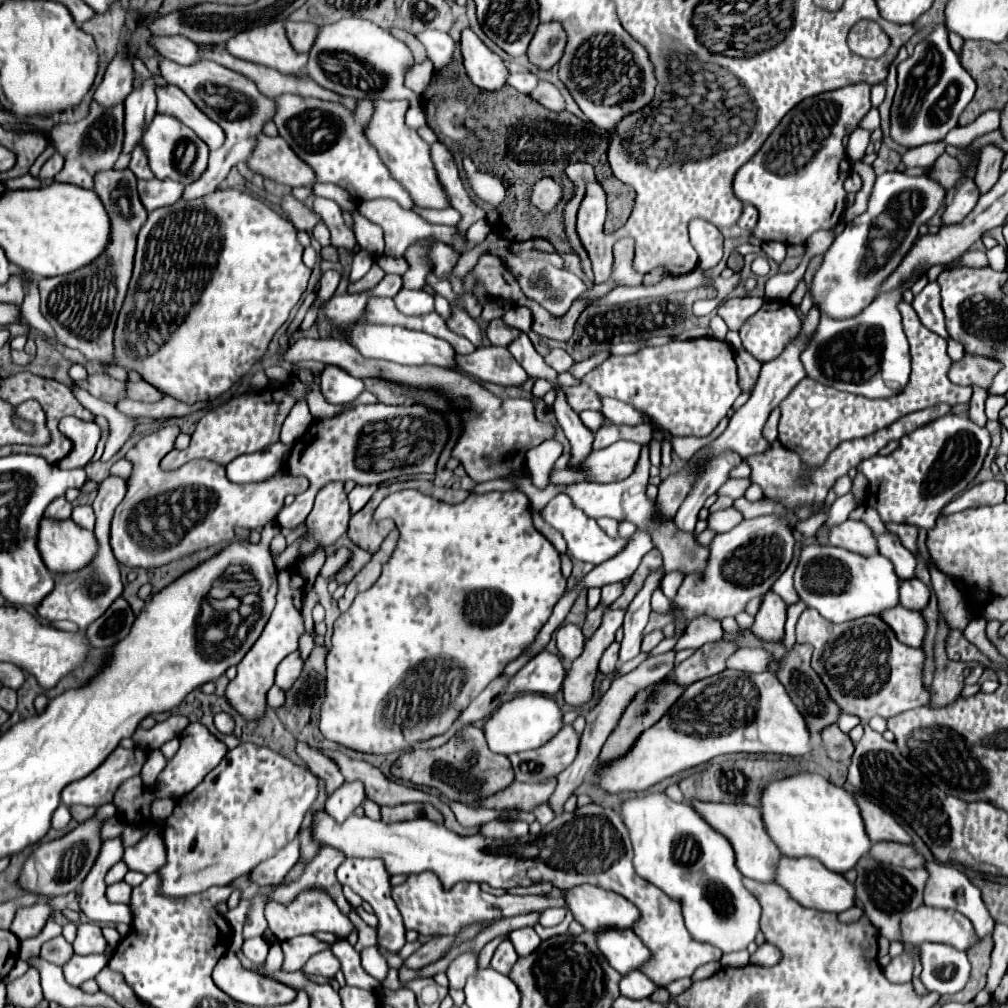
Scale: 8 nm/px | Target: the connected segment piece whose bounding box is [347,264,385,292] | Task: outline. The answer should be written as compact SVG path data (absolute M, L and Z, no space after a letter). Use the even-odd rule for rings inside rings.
M373 264L371 270L367 272L367 276L363 276L363 278L357 280L357 282L351 282L347 290L349 290L349 292L365 292L365 290L369 290L369 288L375 288L383 276L385 276L385 272L383 272L377 264Z

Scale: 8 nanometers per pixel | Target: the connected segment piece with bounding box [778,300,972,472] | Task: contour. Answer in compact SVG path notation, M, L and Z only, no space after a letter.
M901 300L897 308L903 318L903 330L905 330L905 336L911 346L911 362L913 362L909 384L903 388L901 394L891 396L891 398L871 400L865 396L841 392L831 386L819 384L813 378L805 378L779 404L781 410L778 424L779 442L785 448L789 448L791 452L797 452L803 466L809 472L821 468L827 462L829 454L845 440L869 436L869 434L893 424L901 416L921 410L921 408L927 408L927 406L933 406L937 402L949 402L951 406L955 406L957 402L969 402L969 398L972 396L972 387L955 386L947 376L949 368L953 364L951 358L947 356L947 340L943 340L941 336L927 330L919 322L911 304L907 304L905 300Z

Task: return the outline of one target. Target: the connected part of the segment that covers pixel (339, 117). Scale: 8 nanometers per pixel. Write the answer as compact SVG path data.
M281 94L277 98L277 116L273 118L273 122L279 128L279 136L289 142L291 150L317 172L319 182L333 182L349 190L349 194L357 202L371 198L389 198L397 200L401 208L413 210L415 202L411 194L391 176L377 148L365 136L365 128L371 118L373 100L359 100L355 104L355 110L351 110L339 102Z

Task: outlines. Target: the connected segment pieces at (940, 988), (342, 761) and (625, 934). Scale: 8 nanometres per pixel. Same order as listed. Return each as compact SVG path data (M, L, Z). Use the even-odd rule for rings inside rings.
M921 944L921 982L929 992L957 994L971 978L971 962L965 952L949 944ZM945 968L953 968L953 976L945 978Z
M325 752L325 754L337 762L337 766L339 766L339 770L341 770L341 774L345 776L347 782L351 782L351 780L361 780L361 782L365 784L365 788L367 788L367 798L375 800L379 806L397 806L397 804L407 804L407 802L429 802L429 804L433 804L433 806L443 814L445 826L455 826L455 832L457 832L457 834L461 834L461 836L479 834L481 826L471 826L471 828L461 826L461 824L457 822L457 818L455 818L451 806L449 806L447 802L443 802L441 798L437 798L437 796L433 796L433 794L427 794L427 792L421 792L421 790L415 790L415 788L407 788L407 786L403 786L403 784L397 784L397 782L389 780L377 766L373 766L373 764L369 764L369 762L351 760L351 758L347 758L345 754L335 754L335 752Z
M613 930L613 932L601 932L597 934L599 948L609 960L609 964L621 974L627 976L635 970L641 970L641 966L653 958L651 950L639 940L639 936L633 930Z

